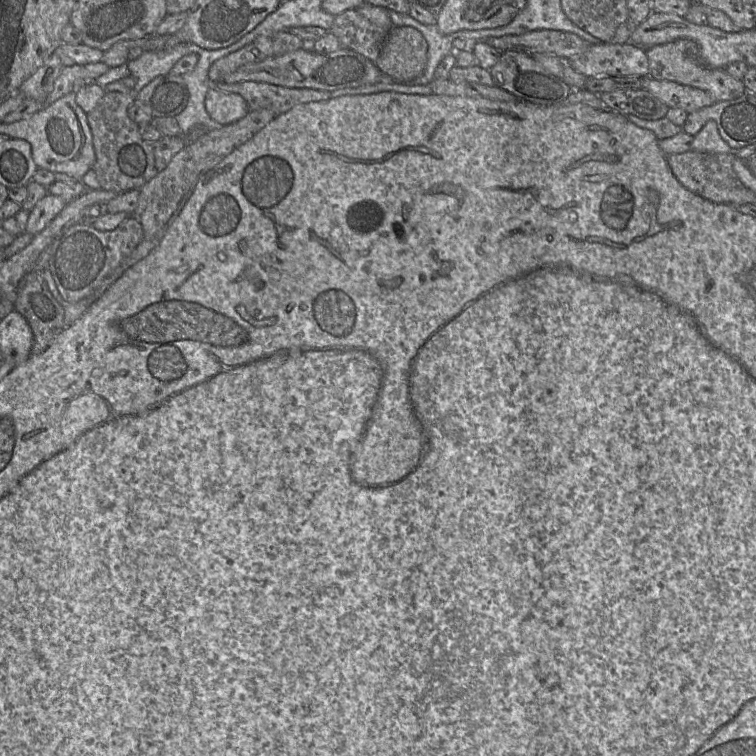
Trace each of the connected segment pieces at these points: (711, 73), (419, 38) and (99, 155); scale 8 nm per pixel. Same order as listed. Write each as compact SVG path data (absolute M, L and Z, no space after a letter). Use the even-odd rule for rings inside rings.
M678 39L666 44L652 46L646 49L649 61L649 77L701 89L713 96L716 101L739 98L747 92L743 82L733 78L724 69L711 69L704 66L700 61L699 53L698 44L690 39Z
M393 26L374 63L381 73L400 83L410 83L423 73L427 53L427 41L417 29Z
M134 90L130 93L107 92L95 109L87 113L95 152L92 170L103 191L124 193L133 189L140 190L165 169L173 156L184 149L188 143L182 135L164 136L155 142L144 141L139 133L139 125L127 114L129 106L135 101Z

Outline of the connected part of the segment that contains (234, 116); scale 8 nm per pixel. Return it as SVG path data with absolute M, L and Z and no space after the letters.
M217 86L209 89L204 103L211 118L222 126L237 122L249 112L247 101L241 95L222 91Z

